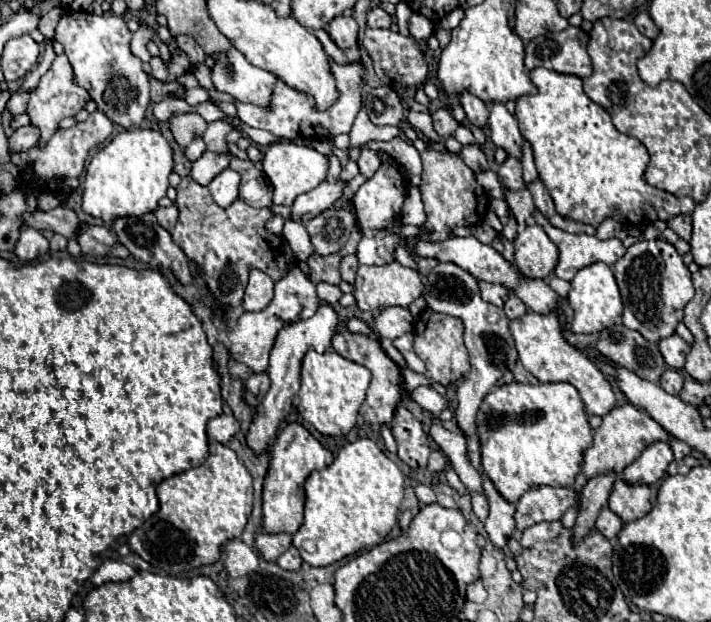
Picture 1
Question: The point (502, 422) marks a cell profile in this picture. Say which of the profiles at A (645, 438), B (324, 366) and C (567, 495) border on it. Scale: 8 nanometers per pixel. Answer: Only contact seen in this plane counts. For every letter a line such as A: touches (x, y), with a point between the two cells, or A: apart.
A: touches (583, 457)
B: apart
C: touches (543, 484)

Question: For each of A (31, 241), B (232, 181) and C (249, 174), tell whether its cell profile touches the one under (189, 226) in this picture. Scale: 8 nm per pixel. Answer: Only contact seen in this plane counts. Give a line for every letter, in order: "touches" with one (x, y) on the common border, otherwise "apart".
A: apart
B: touches (216, 203)
C: touches (252, 205)

